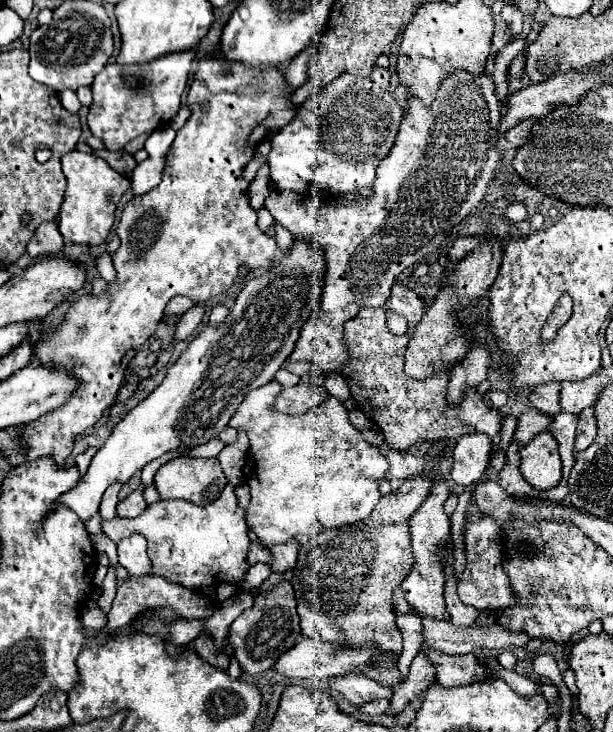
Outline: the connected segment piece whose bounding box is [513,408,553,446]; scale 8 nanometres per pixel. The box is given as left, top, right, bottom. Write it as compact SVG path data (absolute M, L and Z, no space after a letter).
M535 408L527 410L519 422L517 422L517 428L515 428L515 434L513 434L513 442L519 444L519 446L525 446L529 444L537 434L541 434L543 430L547 430L547 426L551 424L553 420L541 412L537 412Z

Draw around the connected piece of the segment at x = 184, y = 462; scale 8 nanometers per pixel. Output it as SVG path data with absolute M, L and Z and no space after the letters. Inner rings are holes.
M173 458L165 466L161 466L155 474L155 488L161 500L169 498L183 498L193 504L211 504L219 498L221 490L225 488L227 478L221 470L217 458Z

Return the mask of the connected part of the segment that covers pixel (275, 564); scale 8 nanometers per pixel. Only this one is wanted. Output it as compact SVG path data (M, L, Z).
M291 540L287 544L277 544L277 546L271 546L269 548L271 554L273 554L273 562L271 562L271 568L273 572L285 572L287 568L293 568L295 566L295 560L297 560L297 542Z

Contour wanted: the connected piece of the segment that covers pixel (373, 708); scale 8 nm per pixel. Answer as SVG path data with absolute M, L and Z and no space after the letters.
M373 700L365 706L359 706L359 712L361 714L367 714L367 716L373 716L373 714L383 714L389 710L389 700Z

